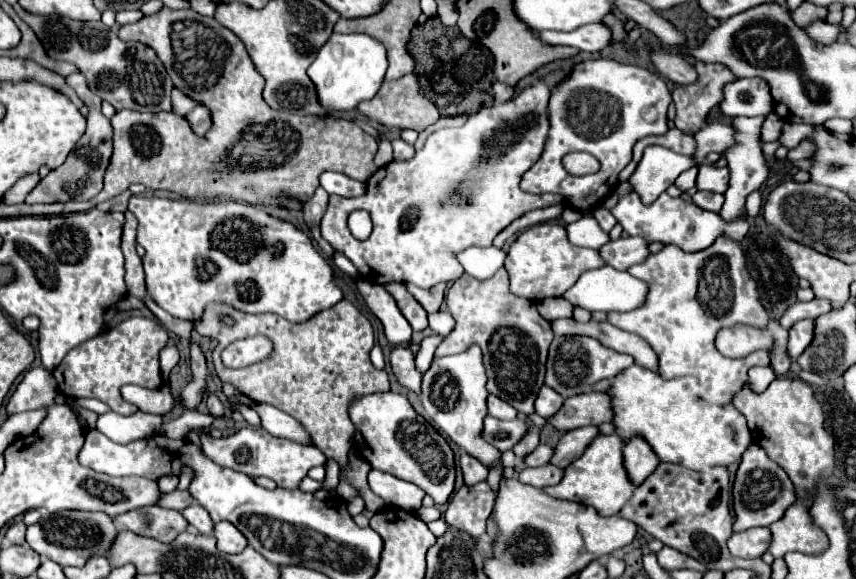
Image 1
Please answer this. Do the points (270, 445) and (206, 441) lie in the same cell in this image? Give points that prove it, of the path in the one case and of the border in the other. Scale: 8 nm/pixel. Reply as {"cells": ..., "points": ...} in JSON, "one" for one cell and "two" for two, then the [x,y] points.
{"cells":"one","points":[[271,446],[268,454],[261,442],[237,441]]}

